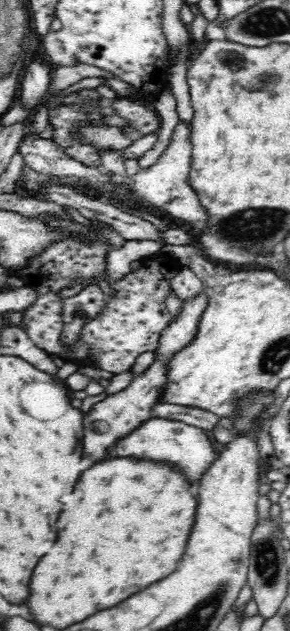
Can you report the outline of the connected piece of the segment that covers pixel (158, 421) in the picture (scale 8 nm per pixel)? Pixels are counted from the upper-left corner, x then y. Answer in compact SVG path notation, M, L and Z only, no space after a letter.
M152 416L123 438L117 439L115 451L118 455L174 461L172 464L180 466L190 482L198 484L201 475L205 473L205 469L211 465L216 455L204 430L182 420Z

